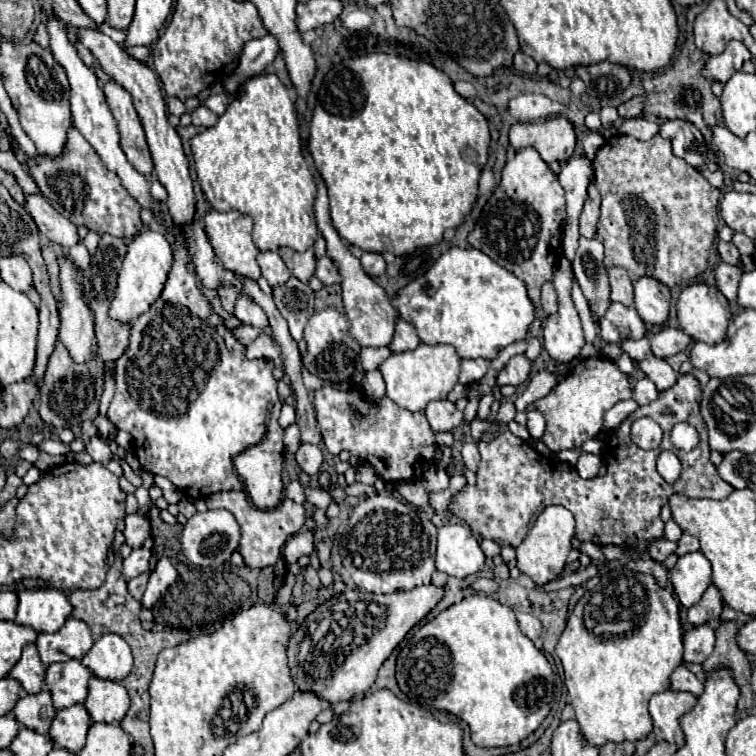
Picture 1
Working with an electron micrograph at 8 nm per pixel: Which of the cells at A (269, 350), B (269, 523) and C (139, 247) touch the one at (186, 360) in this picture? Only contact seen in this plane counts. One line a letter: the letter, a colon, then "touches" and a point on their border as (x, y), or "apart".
A: touches (253, 358)
B: touches (213, 493)
C: touches (161, 291)

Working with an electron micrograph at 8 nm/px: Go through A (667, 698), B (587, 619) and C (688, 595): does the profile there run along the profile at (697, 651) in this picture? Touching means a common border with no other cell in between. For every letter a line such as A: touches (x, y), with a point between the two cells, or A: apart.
A: apart
B: touches (682, 645)
C: apart

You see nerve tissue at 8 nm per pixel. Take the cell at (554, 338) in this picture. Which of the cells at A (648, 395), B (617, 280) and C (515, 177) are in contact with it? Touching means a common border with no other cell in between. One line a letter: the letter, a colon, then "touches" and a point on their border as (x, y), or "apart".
A: apart
B: apart
C: touches (555, 268)

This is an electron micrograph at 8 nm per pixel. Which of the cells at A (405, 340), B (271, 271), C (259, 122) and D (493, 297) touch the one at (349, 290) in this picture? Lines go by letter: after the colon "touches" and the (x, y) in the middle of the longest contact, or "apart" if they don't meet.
A: touches (393, 332)
B: apart
C: touches (314, 201)
D: touches (393, 308)

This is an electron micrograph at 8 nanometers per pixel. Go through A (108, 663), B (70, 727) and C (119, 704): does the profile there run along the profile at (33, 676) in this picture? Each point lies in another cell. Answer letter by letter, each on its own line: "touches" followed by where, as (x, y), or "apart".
A: apart
B: apart
C: apart

